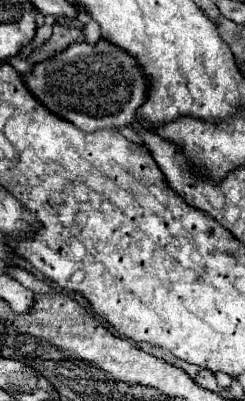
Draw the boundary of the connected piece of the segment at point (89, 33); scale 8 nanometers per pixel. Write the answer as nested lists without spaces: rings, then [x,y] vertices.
[[[90,20],[83,28],[83,33],[86,41],[91,41],[92,44],[96,43],[100,37],[100,26],[94,20]]]

